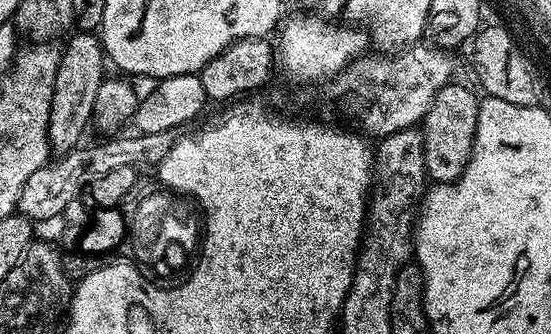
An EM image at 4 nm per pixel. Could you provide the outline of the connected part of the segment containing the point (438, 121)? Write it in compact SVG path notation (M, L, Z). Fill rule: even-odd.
M450 83L434 97L431 109L423 120L423 159L428 180L433 183L452 183L460 179L475 143L476 127L479 123L478 94L473 94L465 85Z

